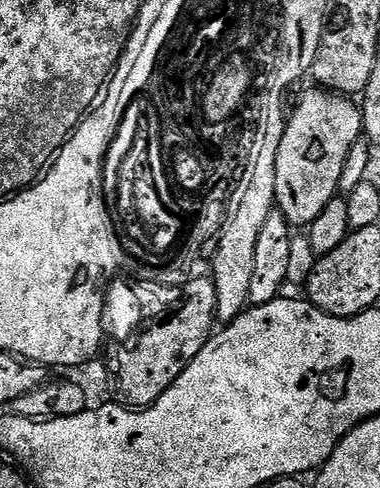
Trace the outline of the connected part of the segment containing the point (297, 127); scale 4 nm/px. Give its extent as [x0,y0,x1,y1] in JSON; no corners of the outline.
[275,91,363,226]

